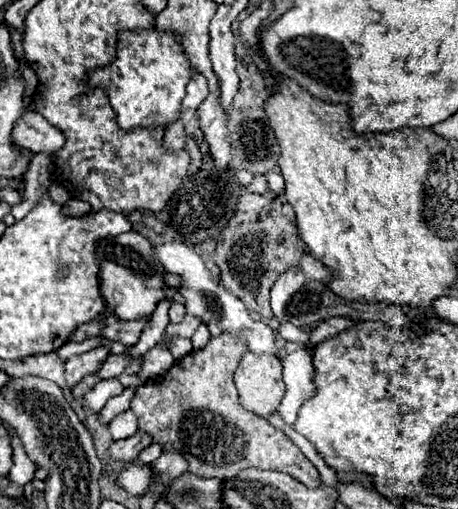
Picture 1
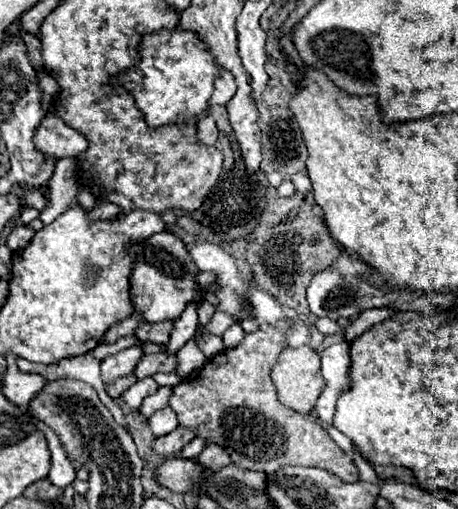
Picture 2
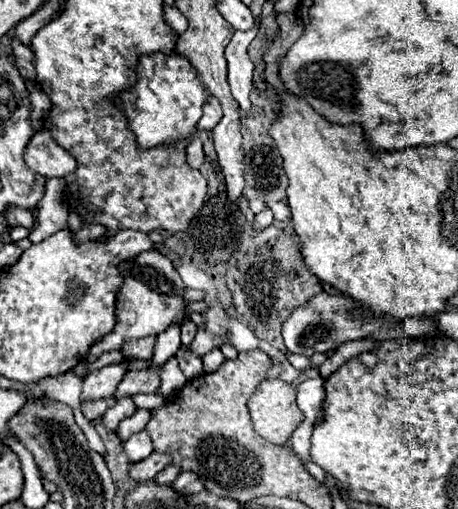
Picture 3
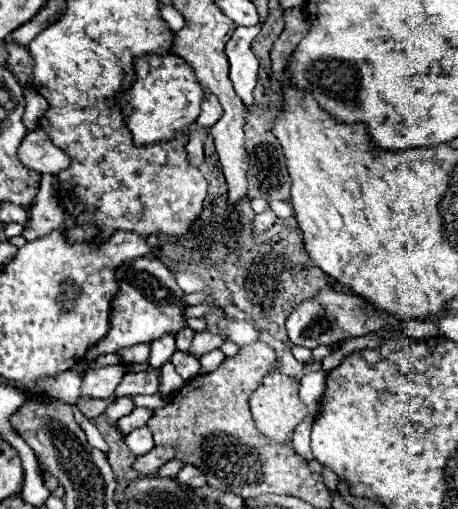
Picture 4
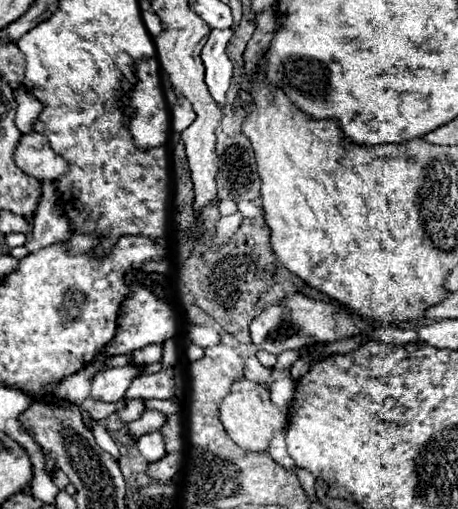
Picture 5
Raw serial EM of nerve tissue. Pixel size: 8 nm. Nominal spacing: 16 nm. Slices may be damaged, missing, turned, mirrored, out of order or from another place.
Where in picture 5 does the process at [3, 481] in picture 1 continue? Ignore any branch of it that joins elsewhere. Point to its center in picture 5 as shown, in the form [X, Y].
[23, 504]

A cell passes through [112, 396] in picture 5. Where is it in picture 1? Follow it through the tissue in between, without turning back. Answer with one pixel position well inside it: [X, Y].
[75, 370]

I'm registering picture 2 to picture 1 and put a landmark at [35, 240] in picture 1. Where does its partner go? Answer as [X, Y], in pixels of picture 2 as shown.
[64, 243]

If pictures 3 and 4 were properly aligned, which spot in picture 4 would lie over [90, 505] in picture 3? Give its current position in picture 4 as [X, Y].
[91, 500]

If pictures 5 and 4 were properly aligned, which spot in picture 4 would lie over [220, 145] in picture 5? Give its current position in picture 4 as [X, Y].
[248, 142]

